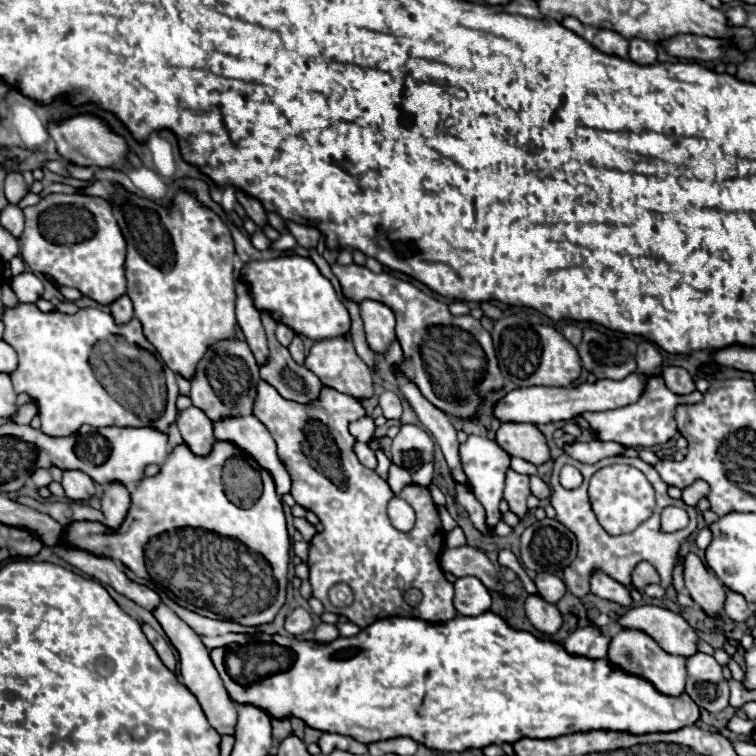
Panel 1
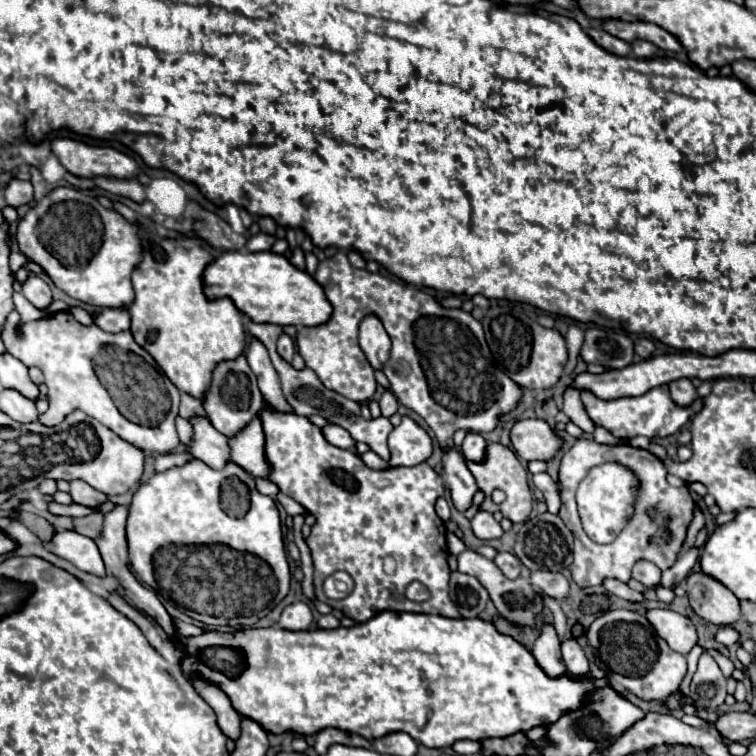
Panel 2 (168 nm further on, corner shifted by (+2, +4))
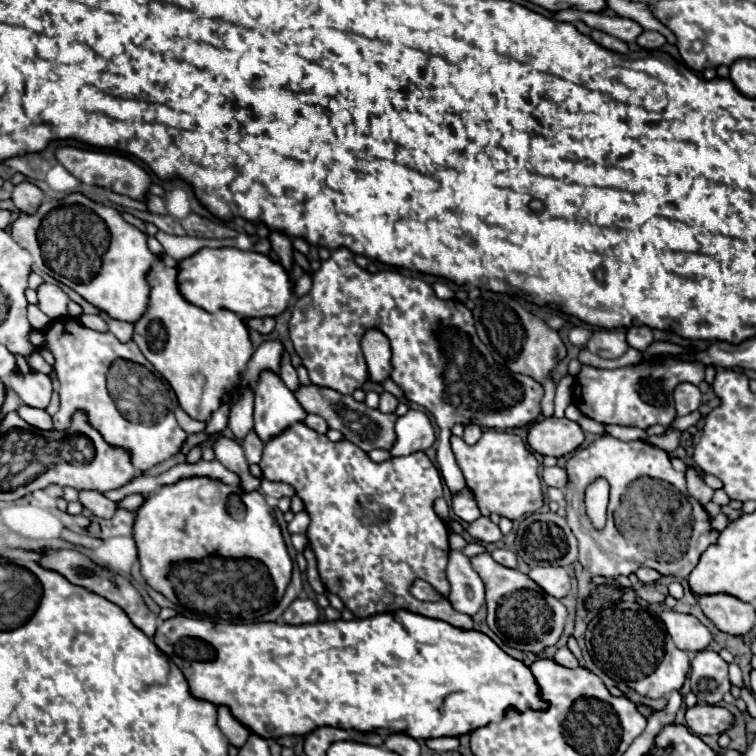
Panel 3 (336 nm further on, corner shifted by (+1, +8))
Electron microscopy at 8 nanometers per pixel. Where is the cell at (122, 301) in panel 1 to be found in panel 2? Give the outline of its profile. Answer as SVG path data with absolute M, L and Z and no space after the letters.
M105 308L105 310L99 310L95 316L97 318L93 318L93 322L105 332L117 334L117 332L129 330L131 326L131 318L125 308Z

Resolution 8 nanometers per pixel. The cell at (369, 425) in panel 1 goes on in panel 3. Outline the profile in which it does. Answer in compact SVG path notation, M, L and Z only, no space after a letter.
M272 370L260 372L254 386L254 396L254 432L264 442L308 416L292 390Z

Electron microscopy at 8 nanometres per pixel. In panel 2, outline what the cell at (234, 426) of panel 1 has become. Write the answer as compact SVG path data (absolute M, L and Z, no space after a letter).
M255 418L239 436L229 440L231 458L251 476L267 478L267 460L263 460L263 428Z

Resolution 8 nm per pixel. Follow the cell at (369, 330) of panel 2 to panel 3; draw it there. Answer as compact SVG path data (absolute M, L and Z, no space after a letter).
M370 328L370 330L364 332L360 344L362 344L366 364L368 364L370 380L372 382L382 382L384 378L388 378L390 370L392 370L388 338L380 330Z

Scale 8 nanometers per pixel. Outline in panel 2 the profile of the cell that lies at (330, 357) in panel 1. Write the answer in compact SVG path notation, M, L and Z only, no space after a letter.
M337 252L333 258L319 262L315 280L323 288L333 312L325 324L297 330L295 342L305 366L311 368L329 390L355 402L369 402L373 398L377 382L371 364L367 364L357 344L357 328L365 316L377 316L393 342L391 360L385 370L391 390L403 406L417 412L429 424L443 450L453 448L455 430L491 432L503 414L517 408L523 390L505 376L505 372L493 368L481 322L469 312L443 308L421 288L353 268L345 252Z

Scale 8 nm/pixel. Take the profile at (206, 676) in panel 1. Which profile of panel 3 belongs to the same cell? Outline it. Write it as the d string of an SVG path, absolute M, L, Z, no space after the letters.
M218 706L218 726L222 734L230 740L230 744L234 744L236 748L244 746L250 736L250 730L244 724L240 724L226 706Z

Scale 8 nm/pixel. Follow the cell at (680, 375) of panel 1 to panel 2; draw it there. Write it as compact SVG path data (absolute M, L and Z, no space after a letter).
M687 378L673 380L669 384L669 390L671 390L671 400L679 406L691 406L697 400L697 390L691 384L691 380L687 380Z

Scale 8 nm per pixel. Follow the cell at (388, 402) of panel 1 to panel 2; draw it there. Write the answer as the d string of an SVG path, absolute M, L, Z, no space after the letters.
M387 390L387 392L381 396L381 400L379 400L379 406L381 406L381 414L383 414L385 418L389 418L389 416L393 416L393 414L397 412L397 406L399 406L399 402L397 402L395 394Z

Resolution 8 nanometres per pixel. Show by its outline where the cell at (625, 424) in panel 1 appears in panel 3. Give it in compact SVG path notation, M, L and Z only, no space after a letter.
M666 356L656 358L652 364L636 364L618 370L600 370L594 366L582 366L576 376L574 404L580 412L602 424L620 424L646 430L648 426L660 424L664 428L676 418L672 390L680 382L702 382L704 366L694 362L682 362Z

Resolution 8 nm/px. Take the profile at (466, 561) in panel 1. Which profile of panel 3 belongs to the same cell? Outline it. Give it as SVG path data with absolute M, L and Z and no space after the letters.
M488 552L470 558L470 562L486 586L488 626L496 634L502 634L510 646L526 652L542 652L546 646L558 642L568 614L560 600L548 596L532 578L528 578L520 570L498 564Z

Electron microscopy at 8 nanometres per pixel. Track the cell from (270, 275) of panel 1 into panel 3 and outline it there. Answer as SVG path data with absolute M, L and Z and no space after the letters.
M202 248L194 256L178 262L178 286L188 302L208 312L226 308L240 318L274 318L288 308L296 284L288 270L266 254L238 248Z

